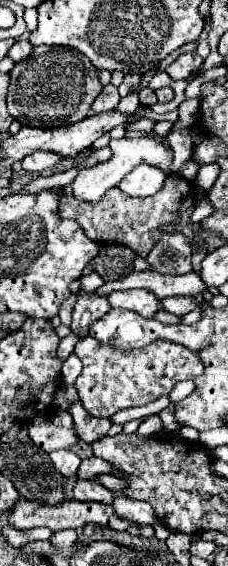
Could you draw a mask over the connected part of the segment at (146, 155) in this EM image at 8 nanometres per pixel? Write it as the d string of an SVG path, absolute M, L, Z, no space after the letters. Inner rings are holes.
M145 136L145 138L121 138L121 140L111 140L109 148L111 148L111 158L107 162L101 162L101 164L95 164L91 168L79 170L77 178L71 184L75 198L87 200L87 202L97 202L109 188L115 188L119 184L119 180L139 164L151 164L159 170L165 170L165 174L171 172L173 152L161 140L155 140L155 138L149 138L149 136Z

